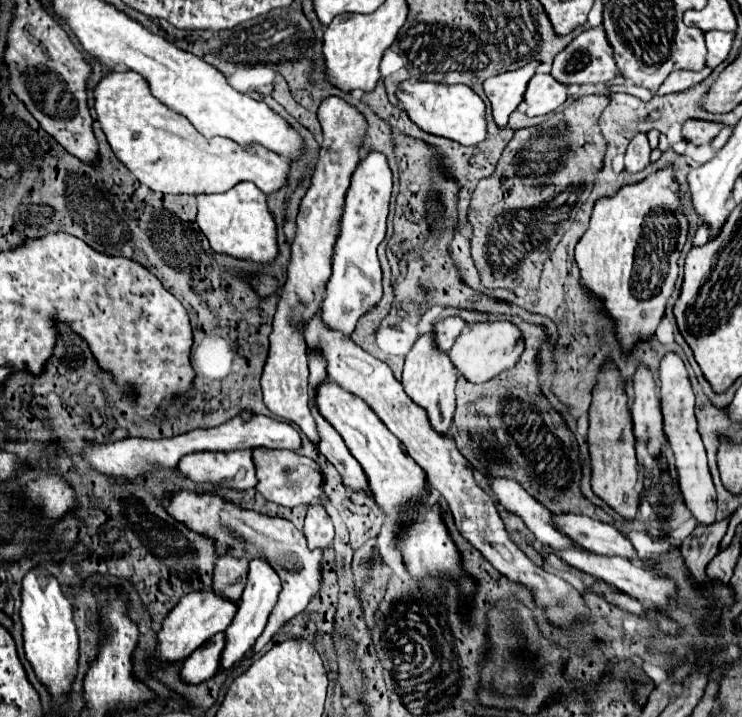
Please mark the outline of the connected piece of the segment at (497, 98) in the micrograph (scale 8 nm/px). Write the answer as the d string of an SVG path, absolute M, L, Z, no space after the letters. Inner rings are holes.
M531 60L513 72L503 72L483 82L485 94L493 106L493 118L501 128L507 124L509 114L523 100L527 92L527 82L535 76L539 66L541 66L539 60Z

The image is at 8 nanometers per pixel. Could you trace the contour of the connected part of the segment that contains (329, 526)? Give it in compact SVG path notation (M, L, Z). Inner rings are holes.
M319 498L307 504L303 534L307 536L307 542L311 544L311 548L323 550L333 542L333 522Z

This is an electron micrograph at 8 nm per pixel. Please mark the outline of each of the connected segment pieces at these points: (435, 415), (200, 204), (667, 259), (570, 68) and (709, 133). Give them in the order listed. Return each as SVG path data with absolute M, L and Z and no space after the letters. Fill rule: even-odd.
M427 332L419 336L411 352L405 356L405 368L403 368L403 388L411 400L415 400L419 406L427 408L427 414L431 416L431 424L435 424L437 432L447 432L453 412L455 412L455 380L457 370L449 358L447 352L441 352L435 346L435 332Z
M239 182L221 194L197 194L197 224L217 254L255 264L273 264L279 256L277 224L267 208L267 196L251 182Z
M665 166L641 182L621 186L613 196L601 196L595 202L589 230L581 236L575 248L575 260L581 268L581 282L593 296L603 298L609 316L615 320L615 330L623 348L631 348L635 340L649 338L657 330L659 320L665 314L667 300L675 290L679 276L677 262L689 236L689 218L681 206L679 192L671 190L673 176L675 168Z
M601 24L595 28L587 28L577 38L573 38L573 42L555 56L551 74L559 82L567 82L567 84L597 84L597 82L609 82L609 80L617 78L619 68L613 58L613 48L607 40L605 26Z
M689 118L689 120L683 124L683 138L689 140L691 144L695 144L695 146L709 144L709 142L719 134L721 128L723 128L721 122L707 122L707 120Z

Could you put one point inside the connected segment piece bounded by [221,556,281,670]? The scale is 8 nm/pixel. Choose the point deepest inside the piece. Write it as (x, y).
(263, 586)

